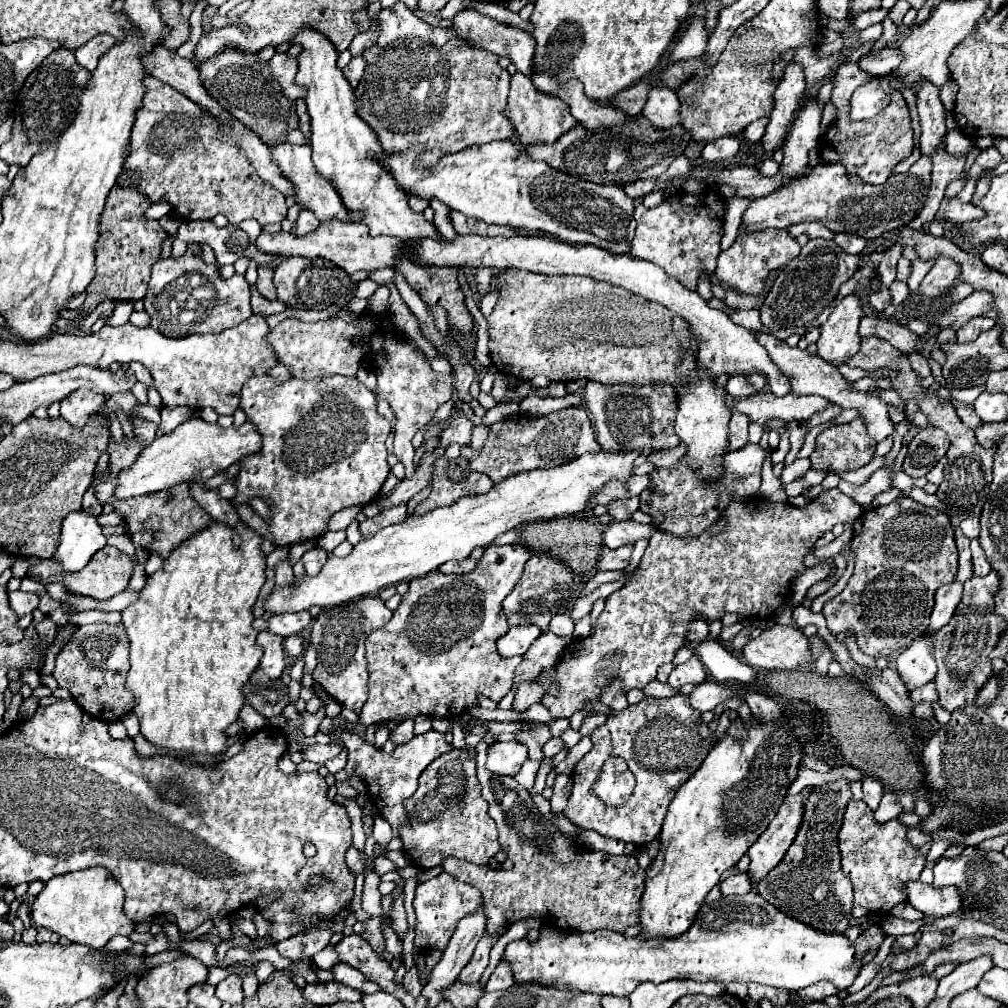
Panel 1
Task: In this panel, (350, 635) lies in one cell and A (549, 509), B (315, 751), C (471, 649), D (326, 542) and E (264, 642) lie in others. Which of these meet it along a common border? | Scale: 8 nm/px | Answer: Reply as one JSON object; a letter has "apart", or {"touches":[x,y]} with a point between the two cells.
{"A":{"touches":[348,602]},"B":"apart","C":{"touches":[366,661]},"D":"apart","E":"apart"}

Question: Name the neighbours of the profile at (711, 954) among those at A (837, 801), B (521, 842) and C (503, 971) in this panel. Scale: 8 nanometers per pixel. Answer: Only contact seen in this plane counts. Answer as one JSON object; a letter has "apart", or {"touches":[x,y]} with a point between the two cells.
{"A":{"touches":[793,917]},"B":{"touches":[584,931]},"C":{"touches":[510,969]}}

